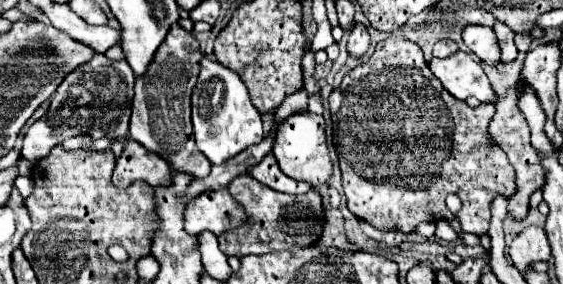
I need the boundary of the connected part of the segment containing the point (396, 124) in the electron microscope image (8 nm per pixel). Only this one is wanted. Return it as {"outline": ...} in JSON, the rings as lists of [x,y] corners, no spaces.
{"outline":[[[387,37],[377,47],[371,59],[351,69],[341,85],[329,95],[331,119],[333,119],[333,143],[341,167],[343,193],[347,207],[355,217],[369,221],[379,229],[401,229],[405,233],[415,231],[421,221],[451,219],[453,213],[445,205],[449,193],[459,195],[463,201],[457,219],[467,233],[487,233],[491,211],[489,205],[497,193],[515,193],[515,171],[509,165],[505,153],[491,141],[487,127],[495,115],[491,103],[469,107],[447,93],[441,81],[431,73],[423,51],[417,43],[403,37]]]}

